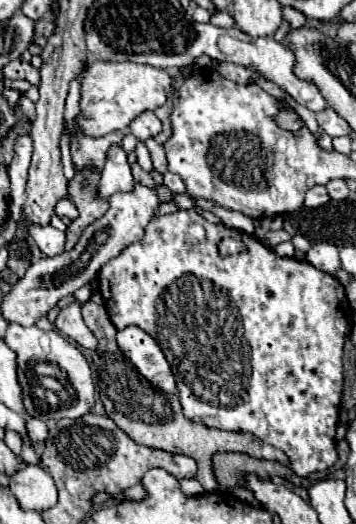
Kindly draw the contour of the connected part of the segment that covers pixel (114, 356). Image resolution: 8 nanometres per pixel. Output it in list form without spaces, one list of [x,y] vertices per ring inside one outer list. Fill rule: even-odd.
[[[91,301],[83,303],[83,319],[99,341],[95,355],[93,355],[93,361],[91,361],[91,369],[93,369],[93,379],[97,381],[97,387],[99,387],[99,397],[103,401],[105,415],[121,431],[125,431],[135,443],[151,447],[151,449],[163,449],[163,451],[169,451],[169,453],[181,453],[181,455],[195,459],[195,463],[197,463],[197,475],[195,477],[205,487],[205,491],[217,489],[217,481],[215,481],[213,467],[211,467],[211,457],[217,451],[239,451],[239,453],[247,453],[247,455],[257,457],[257,459],[279,461],[283,465],[287,463],[287,455],[283,451],[263,443],[261,439],[257,439],[251,433],[221,431],[221,429],[211,429],[211,427],[205,427],[201,423],[189,421],[181,411],[179,397],[169,395],[161,389],[155,389],[131,365],[131,361],[127,361],[127,357],[121,353],[117,339],[115,339],[117,331],[115,331],[115,327],[113,327],[103,305],[97,305],[97,303],[91,303]]]

